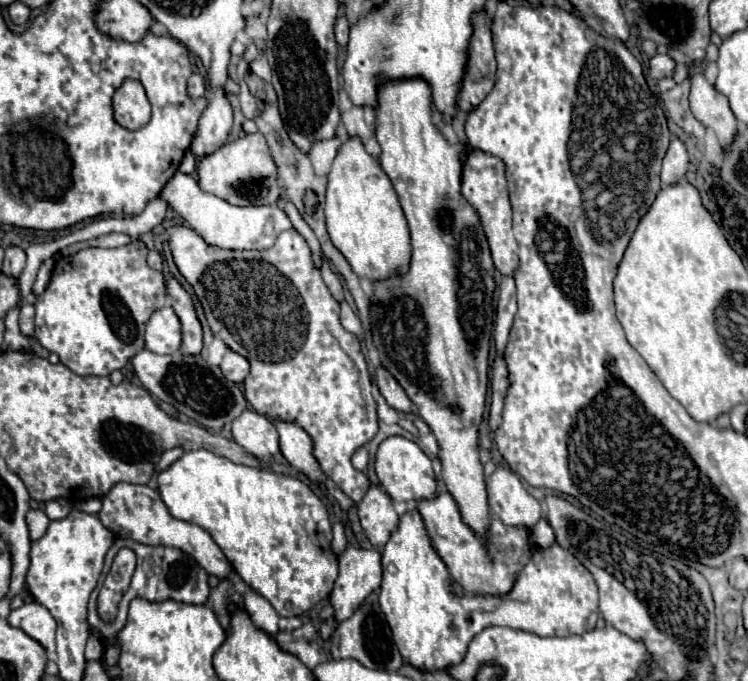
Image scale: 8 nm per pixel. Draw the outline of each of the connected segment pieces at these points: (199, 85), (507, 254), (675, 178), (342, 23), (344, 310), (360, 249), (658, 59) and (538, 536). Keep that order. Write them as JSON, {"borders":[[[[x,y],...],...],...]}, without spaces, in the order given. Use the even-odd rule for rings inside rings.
{"borders":[[[[193,74],[193,76],[189,78],[189,82],[187,82],[187,84],[189,84],[189,86],[187,86],[187,92],[189,92],[189,96],[191,96],[193,100],[197,100],[197,98],[205,96],[207,86],[205,86],[205,78],[203,78],[201,74]]],[[[471,150],[467,154],[467,160],[463,162],[463,186],[461,192],[465,200],[479,212],[481,224],[485,228],[495,268],[505,274],[513,276],[515,268],[519,266],[519,246],[511,230],[511,204],[509,204],[509,192],[507,192],[507,180],[505,180],[505,164],[493,154],[485,154],[481,150]]],[[[673,138],[669,144],[669,150],[663,158],[663,170],[661,170],[661,182],[665,186],[677,184],[685,180],[685,172],[689,166],[685,144],[679,138]]],[[[345,16],[337,18],[337,24],[335,24],[335,40],[339,42],[339,46],[347,46],[347,40],[349,40],[349,22]]],[[[341,300],[339,304],[341,304],[341,324],[343,324],[343,328],[357,334],[357,336],[361,336],[361,322],[355,316],[355,312],[351,310],[351,306],[345,300]]],[[[349,136],[341,146],[333,160],[331,172],[329,172],[329,184],[327,184],[327,204],[325,204],[325,218],[327,218],[327,230],[337,246],[337,250],[349,260],[351,268],[359,274],[369,278],[371,282],[393,276],[395,272],[407,272],[407,264],[411,258],[411,244],[409,244],[409,232],[407,222],[397,198],[397,192],[389,180],[389,176],[379,166],[377,158],[373,158],[365,148],[361,138]]],[[[655,54],[649,62],[649,74],[655,80],[665,78],[665,76],[673,76],[673,70],[675,70],[675,60],[667,54]]],[[[541,518],[541,520],[535,524],[535,528],[531,530],[531,536],[533,536],[535,544],[541,546],[541,548],[547,548],[547,546],[551,546],[551,544],[555,542],[555,534],[553,534],[553,530],[551,530],[551,526],[547,524],[545,518]]]]}

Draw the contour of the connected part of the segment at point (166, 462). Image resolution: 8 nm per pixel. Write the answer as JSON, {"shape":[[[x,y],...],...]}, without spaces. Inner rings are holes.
{"shape":[[[173,448],[173,450],[167,450],[163,456],[161,456],[161,462],[159,462],[159,466],[157,466],[157,472],[163,472],[163,470],[167,470],[179,456],[183,454],[183,450],[181,448]]]}

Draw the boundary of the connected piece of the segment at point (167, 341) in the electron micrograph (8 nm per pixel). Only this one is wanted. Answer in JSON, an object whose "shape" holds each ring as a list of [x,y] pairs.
{"shape":[[[171,306],[151,314],[145,328],[145,348],[155,354],[173,354],[181,348],[181,324]]]}

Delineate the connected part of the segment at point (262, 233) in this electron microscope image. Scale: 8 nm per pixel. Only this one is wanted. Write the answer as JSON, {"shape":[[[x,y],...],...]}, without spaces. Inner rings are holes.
{"shape":[[[175,172],[175,176],[161,190],[161,198],[167,200],[177,214],[181,214],[193,230],[207,242],[227,250],[263,250],[271,248],[283,230],[291,228],[287,214],[277,206],[231,206],[229,202],[207,194],[199,188],[197,180],[189,174]]]}

